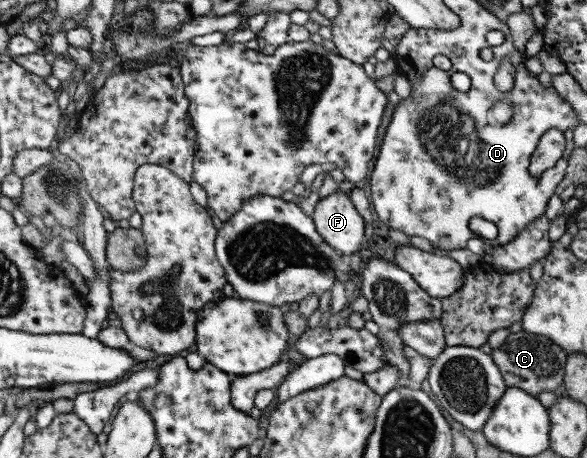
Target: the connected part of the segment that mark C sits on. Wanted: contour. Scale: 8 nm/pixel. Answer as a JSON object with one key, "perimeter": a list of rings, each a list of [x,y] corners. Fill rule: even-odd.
{"perimeter":[[[524,330],[509,333],[500,347],[491,349],[489,356],[499,369],[506,387],[522,389],[535,398],[544,391],[561,393],[565,353],[544,335],[534,335]]]}

